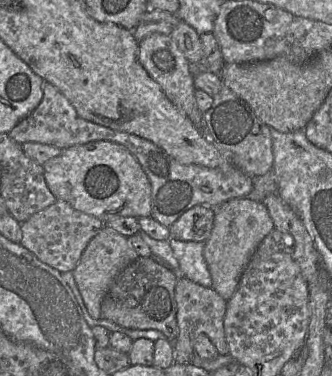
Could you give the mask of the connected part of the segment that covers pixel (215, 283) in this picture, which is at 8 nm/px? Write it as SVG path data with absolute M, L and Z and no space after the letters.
M249 197L234 198L214 208L214 226L205 242L204 258L212 277L212 288L228 301L256 249L274 229L274 223L264 202Z

